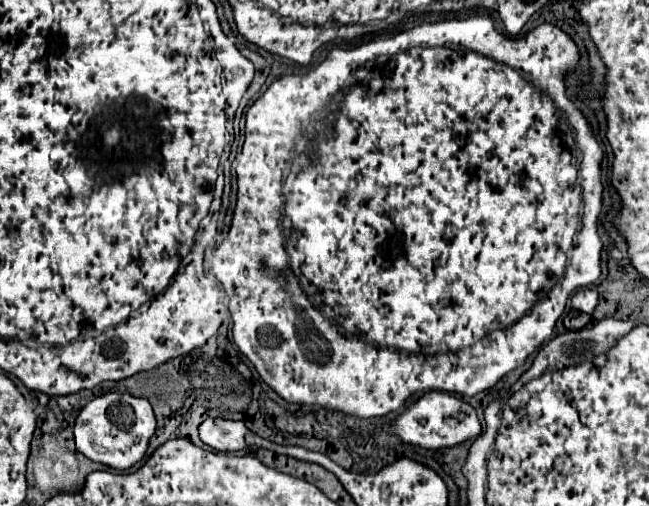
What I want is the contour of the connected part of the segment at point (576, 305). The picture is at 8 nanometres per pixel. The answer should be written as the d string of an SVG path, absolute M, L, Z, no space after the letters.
M581 289L573 295L571 303L573 303L573 309L591 315L599 303L599 293L595 289Z

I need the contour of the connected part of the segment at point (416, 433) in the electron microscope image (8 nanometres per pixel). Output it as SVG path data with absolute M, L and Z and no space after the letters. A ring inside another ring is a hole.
M431 391L425 393L405 413L401 413L395 419L391 431L399 435L405 443L419 445L425 449L441 449L441 447L453 447L467 439L475 439L481 433L481 423L477 419L477 411L463 399L441 391Z

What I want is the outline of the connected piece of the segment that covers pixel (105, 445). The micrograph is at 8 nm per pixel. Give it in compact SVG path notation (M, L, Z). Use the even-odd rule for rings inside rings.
M107 393L89 401L75 421L77 449L91 461L103 463L111 469L131 469L137 465L149 447L149 439L155 433L155 415L147 399L133 395Z

